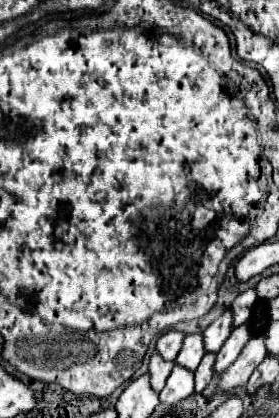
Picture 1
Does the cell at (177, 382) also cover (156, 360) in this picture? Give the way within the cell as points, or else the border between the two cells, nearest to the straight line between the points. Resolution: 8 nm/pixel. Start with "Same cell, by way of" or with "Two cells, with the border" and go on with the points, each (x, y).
Two cells, with the border (159, 393), (165, 387), (167, 378), (169, 378), (171, 372), (173, 371), (173, 368), (176, 365)

